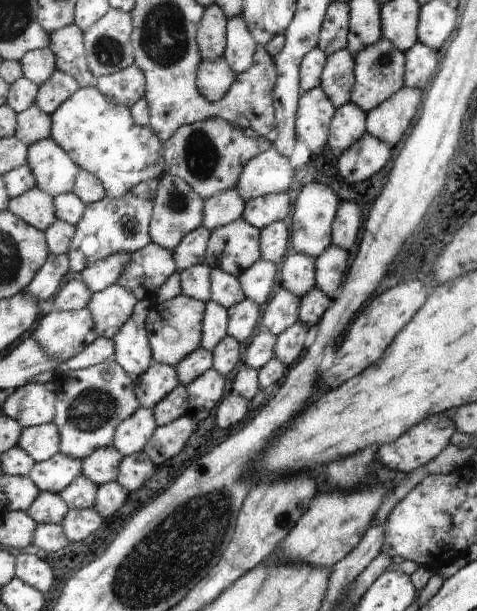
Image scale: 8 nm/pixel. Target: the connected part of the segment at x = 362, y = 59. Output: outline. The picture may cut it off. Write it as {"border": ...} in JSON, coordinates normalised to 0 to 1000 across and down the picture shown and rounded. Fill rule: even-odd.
{"border":[[[801,62],[788,74],[746,88],[746,134],[738,151],[738,165],[761,182],[778,183],[849,141],[849,83],[834,82],[824,70]]]}

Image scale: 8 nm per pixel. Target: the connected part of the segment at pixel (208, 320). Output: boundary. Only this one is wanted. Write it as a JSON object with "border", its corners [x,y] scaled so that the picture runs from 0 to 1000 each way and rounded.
{"border":[[[447,491],[434,493],[426,520],[419,570],[447,576],[453,565],[480,547],[480,512],[474,502]]]}

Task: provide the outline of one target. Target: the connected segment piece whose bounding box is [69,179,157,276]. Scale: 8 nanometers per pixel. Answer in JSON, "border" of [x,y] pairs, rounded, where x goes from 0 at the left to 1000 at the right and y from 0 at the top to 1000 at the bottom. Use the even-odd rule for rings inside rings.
{"border":[[[329,295],[298,296],[285,309],[277,309],[262,322],[218,327],[184,336],[178,355],[161,370],[145,417],[149,444],[168,452],[174,442],[205,427],[256,414],[283,414],[310,401],[319,391],[312,370],[319,367],[321,327],[329,314]]]}

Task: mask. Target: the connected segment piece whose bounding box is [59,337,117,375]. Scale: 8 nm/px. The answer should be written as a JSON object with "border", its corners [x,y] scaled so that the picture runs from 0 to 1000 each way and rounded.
{"border":[[[195,552],[195,558],[151,589],[130,594],[124,614],[145,606],[178,604],[197,597],[214,596],[235,586],[245,576],[241,555],[226,552]]]}

